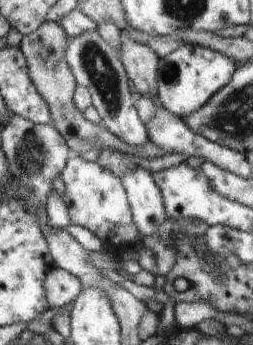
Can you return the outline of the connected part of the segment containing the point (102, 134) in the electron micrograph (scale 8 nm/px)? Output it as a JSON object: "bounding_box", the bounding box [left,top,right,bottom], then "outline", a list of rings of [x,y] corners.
{"bounding_box":[18,21,166,159],"outline":[[[43,21],[37,30],[28,35],[23,35],[18,46],[23,54],[30,69],[30,77],[34,85],[39,90],[46,102],[49,104],[51,114],[53,114],[52,125],[55,130],[65,139],[67,146],[73,154],[78,154],[93,148],[105,148],[121,150],[127,155],[153,159],[166,154],[162,148],[149,141],[144,147],[132,147],[120,141],[103,124],[95,124],[85,119],[83,112],[79,110],[74,102],[75,74],[67,62],[67,48],[69,46],[69,35],[59,22]]]}

